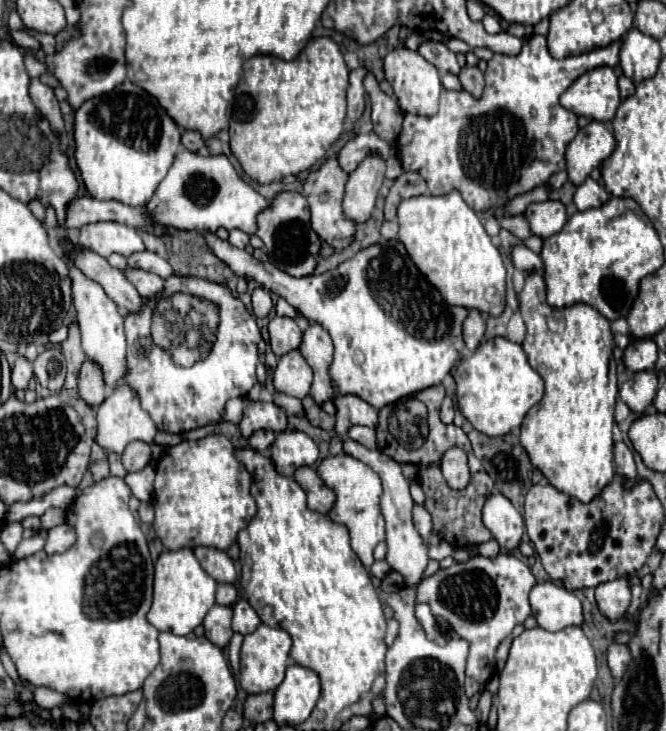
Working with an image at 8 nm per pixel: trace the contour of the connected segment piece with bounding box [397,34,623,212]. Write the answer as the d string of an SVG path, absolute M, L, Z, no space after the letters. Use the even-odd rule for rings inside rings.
M533 34L523 44L521 54L517 54L517 56L495 54L489 60L489 68L485 72L485 92L483 92L481 100L475 100L465 90L461 90L461 92L443 90L441 102L439 102L439 112L435 116L425 118L425 116L405 114L403 130L399 134L399 152L397 152L399 160L403 164L403 170L419 172L429 186L429 194L433 194L433 196L441 196L441 194L449 194L451 190L457 190L475 212L483 212L491 206L503 206L507 200L513 200L515 196L525 194L525 192L533 190L535 186L547 182L549 176L553 176L565 168L565 148L579 130L577 116L559 104L559 96L571 86L573 80L577 80L587 70L593 70L599 66L615 68L619 64L621 44L623 44L623 40L617 40L605 48L597 48L597 50L591 50L585 54L567 56L563 60L557 60L549 54L545 36ZM541 100L549 102L549 130L553 130L553 132L557 130L557 136L549 134L549 164L547 164L549 168L533 170L531 164L535 158L509 158L509 150L517 152L517 154L535 156L535 148L533 148L535 128L537 128L535 110Z

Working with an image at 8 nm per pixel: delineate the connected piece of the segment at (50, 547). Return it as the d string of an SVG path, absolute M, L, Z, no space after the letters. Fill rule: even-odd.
M59 524L59 526L49 530L45 552L49 552L49 554L65 552L65 550L69 550L75 544L75 540L77 540L75 530L69 524Z

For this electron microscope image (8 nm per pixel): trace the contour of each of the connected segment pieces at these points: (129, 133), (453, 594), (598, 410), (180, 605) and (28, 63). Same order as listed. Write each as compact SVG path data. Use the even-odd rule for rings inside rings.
M125 80L111 94L87 100L75 110L75 142L75 160L93 198L145 206L175 160L181 134L151 94Z
M499 554L495 558L473 556L465 562L455 562L451 568L441 568L437 574L421 578L417 584L415 616L427 638L437 644L447 644L451 628L459 638L471 644L465 678L465 694L469 698L485 690L489 678L495 674L497 646L517 624L523 624L525 618L531 616L529 592L535 584L537 580L529 566L511 554Z
M531 270L525 274L525 286L519 292L519 310L527 326L527 336L523 340L523 350L529 358L533 370L545 380L545 396L535 404L521 428L521 446L527 450L535 468L559 488L561 492L589 502L593 496L601 494L605 484L611 484L615 476L613 468L613 414L617 402L617 370L613 362L613 332L609 320L605 320L595 308L587 304L573 304L569 308L551 308L546 302L546 285L541 270Z
M191 548L161 552L155 562L155 582L153 582L153 606L147 612L147 620L157 630L171 630L173 634L185 636L193 632L215 604L217 582L201 568Z
M31 52L25 54L25 68L27 68L27 72L29 72L31 78L37 78L37 76L45 74L45 62L39 62L35 58L35 54L31 54Z

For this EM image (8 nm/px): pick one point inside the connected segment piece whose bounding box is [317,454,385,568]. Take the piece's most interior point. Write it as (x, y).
(357, 488)

